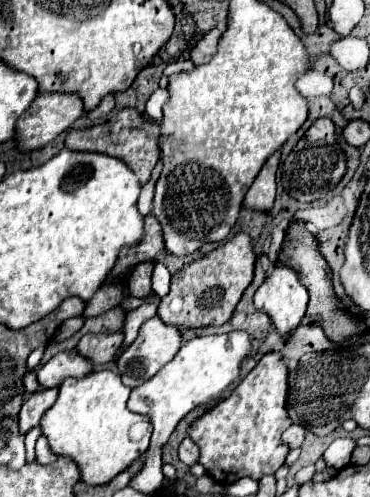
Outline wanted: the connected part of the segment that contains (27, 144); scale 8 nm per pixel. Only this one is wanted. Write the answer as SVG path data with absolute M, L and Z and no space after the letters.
M42 93L34 99L34 103L26 109L26 113L16 123L16 145L20 153L28 153L44 147L56 135L66 131L80 115L84 115L84 105L76 95L58 95L58 93Z

